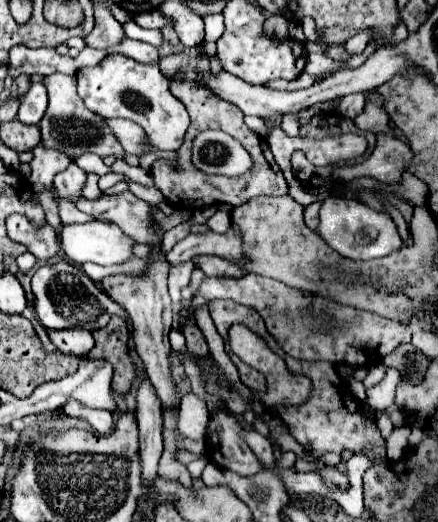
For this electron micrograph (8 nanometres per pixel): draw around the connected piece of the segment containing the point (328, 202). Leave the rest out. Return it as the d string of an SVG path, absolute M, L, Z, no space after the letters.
M328 196L320 208L320 234L340 256L352 260L372 260L388 256L402 246L396 224L388 214L380 214L357 199Z

